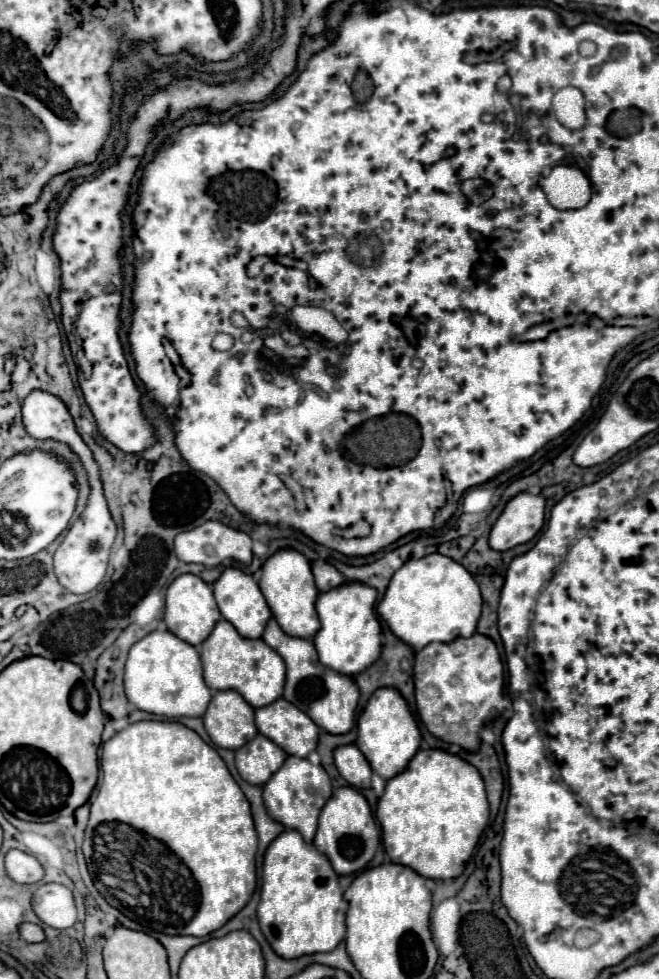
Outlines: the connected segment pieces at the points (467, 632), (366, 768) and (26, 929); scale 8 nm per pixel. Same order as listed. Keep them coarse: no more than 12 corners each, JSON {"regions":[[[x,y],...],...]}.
{"regions":[[[408,559],[378,615],[412,649],[470,637],[478,583],[458,561]],[[354,743],[334,749],[340,775],[356,789],[370,787],[370,763]],[[22,923],[20,935],[28,943],[40,943],[46,933],[40,925]]]}

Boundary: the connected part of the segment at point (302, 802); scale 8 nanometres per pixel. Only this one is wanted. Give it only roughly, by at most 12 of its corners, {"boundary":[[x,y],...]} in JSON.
{"boundary":[[290,755],[264,785],[274,821],[316,835],[332,795],[322,765]]}

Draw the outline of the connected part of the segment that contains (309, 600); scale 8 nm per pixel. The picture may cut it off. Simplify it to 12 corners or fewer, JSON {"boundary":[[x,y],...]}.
{"boundary":[[280,549],[260,589],[278,625],[304,639],[320,629],[310,561]]}

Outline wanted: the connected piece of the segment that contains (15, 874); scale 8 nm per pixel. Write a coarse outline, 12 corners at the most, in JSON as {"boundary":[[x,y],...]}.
{"boundary":[[18,849],[6,853],[6,871],[16,883],[38,883],[40,861]]}

